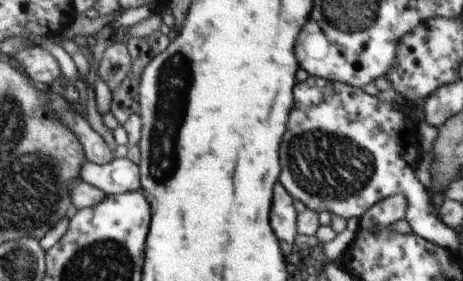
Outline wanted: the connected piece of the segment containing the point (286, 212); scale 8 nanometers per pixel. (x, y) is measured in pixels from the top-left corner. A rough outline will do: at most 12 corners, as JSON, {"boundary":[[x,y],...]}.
{"boundary":[[280,182],[273,188],[269,223],[285,256],[298,234],[292,195]]}

